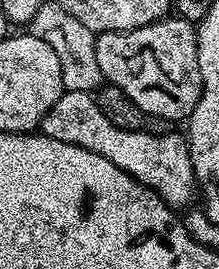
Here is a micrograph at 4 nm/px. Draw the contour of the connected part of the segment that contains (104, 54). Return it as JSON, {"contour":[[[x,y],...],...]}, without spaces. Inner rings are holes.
{"contour":[[[166,16],[158,22],[143,24],[143,28],[108,30],[97,35],[95,60],[99,60],[101,77],[108,85],[121,88],[150,119],[162,118],[165,122],[184,123],[195,112],[201,95],[201,73],[197,51],[197,27],[180,16]]]}

